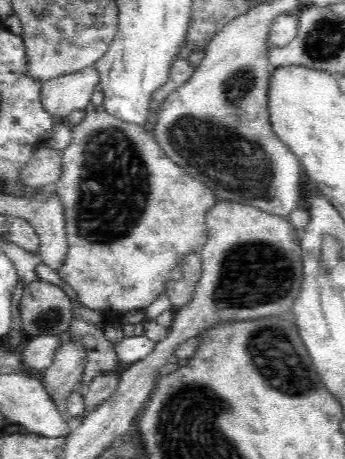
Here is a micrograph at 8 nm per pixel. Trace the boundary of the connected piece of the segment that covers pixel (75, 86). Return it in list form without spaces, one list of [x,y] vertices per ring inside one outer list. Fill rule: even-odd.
[[[95,66],[60,75],[43,81],[40,88],[40,101],[43,109],[57,121],[63,120],[75,110],[85,110],[89,106],[95,87],[100,82]]]

